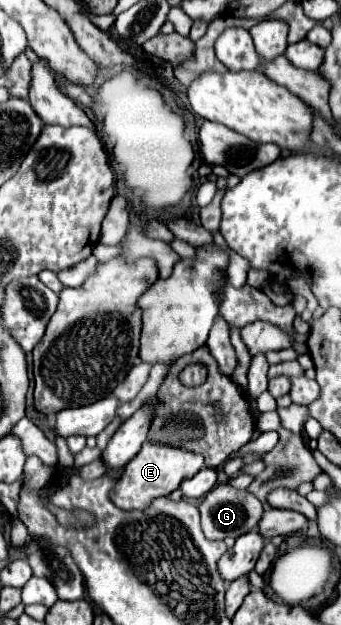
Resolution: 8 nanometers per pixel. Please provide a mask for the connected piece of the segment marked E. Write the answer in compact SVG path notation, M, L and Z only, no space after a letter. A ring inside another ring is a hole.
M145 443L141 451L125 465L123 475L119 477L113 493L109 493L111 501L119 509L147 509L153 499L167 497L175 489L179 489L181 481L193 477L203 467L203 457L197 453L189 453L177 447L159 445L159 443Z

